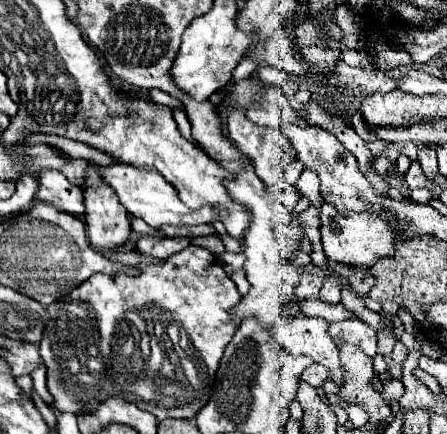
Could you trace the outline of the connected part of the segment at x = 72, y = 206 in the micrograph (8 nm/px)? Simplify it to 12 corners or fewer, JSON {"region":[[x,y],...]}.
{"region":[[56,170],[38,178],[36,200],[84,216],[84,194]]}

